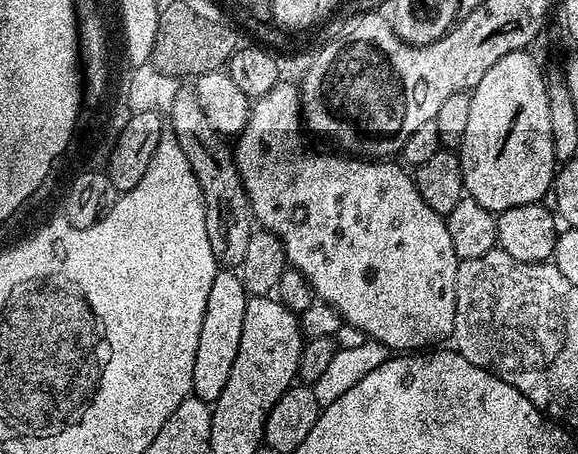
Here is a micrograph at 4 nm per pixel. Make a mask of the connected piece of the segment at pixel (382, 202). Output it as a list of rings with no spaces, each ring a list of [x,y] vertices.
[[[280,80],[276,83],[275,86],[271,87],[269,91],[265,92],[264,95],[261,95],[259,98],[254,99],[250,103],[248,112],[247,112],[247,123],[243,125],[242,130],[239,131],[237,137],[234,139],[235,144],[233,143],[233,155],[236,164],[236,170],[239,173],[240,180],[243,182],[244,192],[247,193],[248,204],[251,209],[252,219],[262,229],[269,231],[271,234],[276,234],[281,241],[283,241],[283,251],[287,257],[290,269],[296,270],[305,276],[305,280],[311,286],[312,295],[318,301],[324,302],[326,306],[332,306],[332,308],[339,313],[340,319],[346,325],[352,326],[353,328],[360,329],[370,341],[378,342],[379,344],[385,346],[388,351],[391,352],[423,352],[428,348],[438,347],[440,344],[446,343],[443,341],[448,341],[451,338],[451,333],[453,332],[453,316],[455,315],[455,285],[457,284],[457,268],[459,267],[461,259],[456,256],[453,252],[453,240],[449,240],[449,228],[447,227],[447,220],[444,215],[433,212],[433,208],[429,208],[429,204],[425,204],[425,200],[421,196],[421,192],[417,188],[414,177],[398,161],[395,163],[395,160],[364,160],[358,156],[344,156],[342,153],[334,152],[335,154],[322,154],[319,150],[307,150],[307,146],[303,143],[303,138],[299,135],[299,126],[301,130],[301,103],[299,101],[299,88],[298,85],[292,84],[290,86],[286,80]]]

